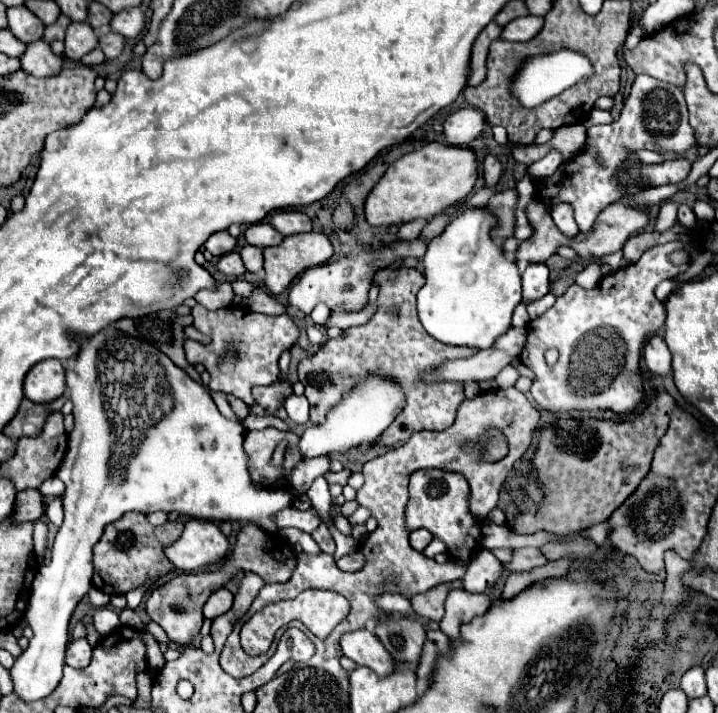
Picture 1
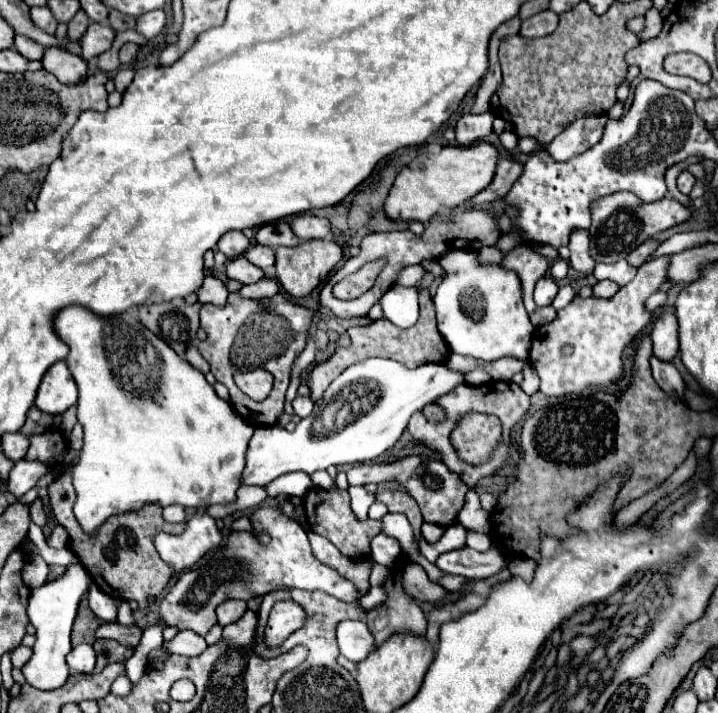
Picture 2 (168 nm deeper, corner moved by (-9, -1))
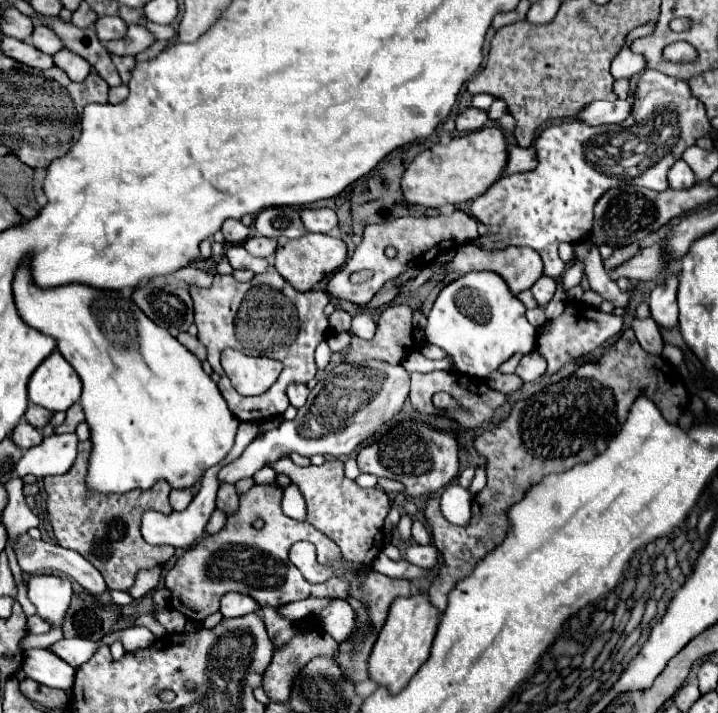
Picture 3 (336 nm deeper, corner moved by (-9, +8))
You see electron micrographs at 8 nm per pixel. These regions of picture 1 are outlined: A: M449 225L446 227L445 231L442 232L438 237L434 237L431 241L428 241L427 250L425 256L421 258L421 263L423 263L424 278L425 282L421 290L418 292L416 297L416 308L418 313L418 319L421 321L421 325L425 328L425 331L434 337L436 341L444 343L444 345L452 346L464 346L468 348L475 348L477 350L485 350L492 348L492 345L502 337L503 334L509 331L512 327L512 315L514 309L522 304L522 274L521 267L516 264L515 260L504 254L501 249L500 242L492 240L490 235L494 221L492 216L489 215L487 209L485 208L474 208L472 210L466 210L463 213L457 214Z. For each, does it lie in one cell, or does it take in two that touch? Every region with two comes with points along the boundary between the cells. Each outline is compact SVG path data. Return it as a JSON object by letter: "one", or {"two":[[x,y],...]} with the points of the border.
{"A":"one"}

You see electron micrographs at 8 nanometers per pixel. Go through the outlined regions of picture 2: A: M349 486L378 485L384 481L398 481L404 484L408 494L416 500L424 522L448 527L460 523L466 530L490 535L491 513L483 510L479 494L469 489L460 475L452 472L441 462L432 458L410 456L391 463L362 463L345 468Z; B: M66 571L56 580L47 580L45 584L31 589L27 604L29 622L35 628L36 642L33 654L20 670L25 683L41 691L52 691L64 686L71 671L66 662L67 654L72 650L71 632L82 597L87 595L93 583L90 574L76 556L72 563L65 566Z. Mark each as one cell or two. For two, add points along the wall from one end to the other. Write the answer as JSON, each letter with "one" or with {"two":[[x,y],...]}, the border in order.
{"A":{"two":[[469,489],[465,494],[463,506],[457,515],[457,522]]},"B":"one"}

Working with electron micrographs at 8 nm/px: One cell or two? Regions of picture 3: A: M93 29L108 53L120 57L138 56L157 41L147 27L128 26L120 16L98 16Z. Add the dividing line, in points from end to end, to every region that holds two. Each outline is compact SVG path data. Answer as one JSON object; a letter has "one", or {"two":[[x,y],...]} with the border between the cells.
{"A":{"two":[[130,26],[122,38],[110,39],[102,43]]}}

